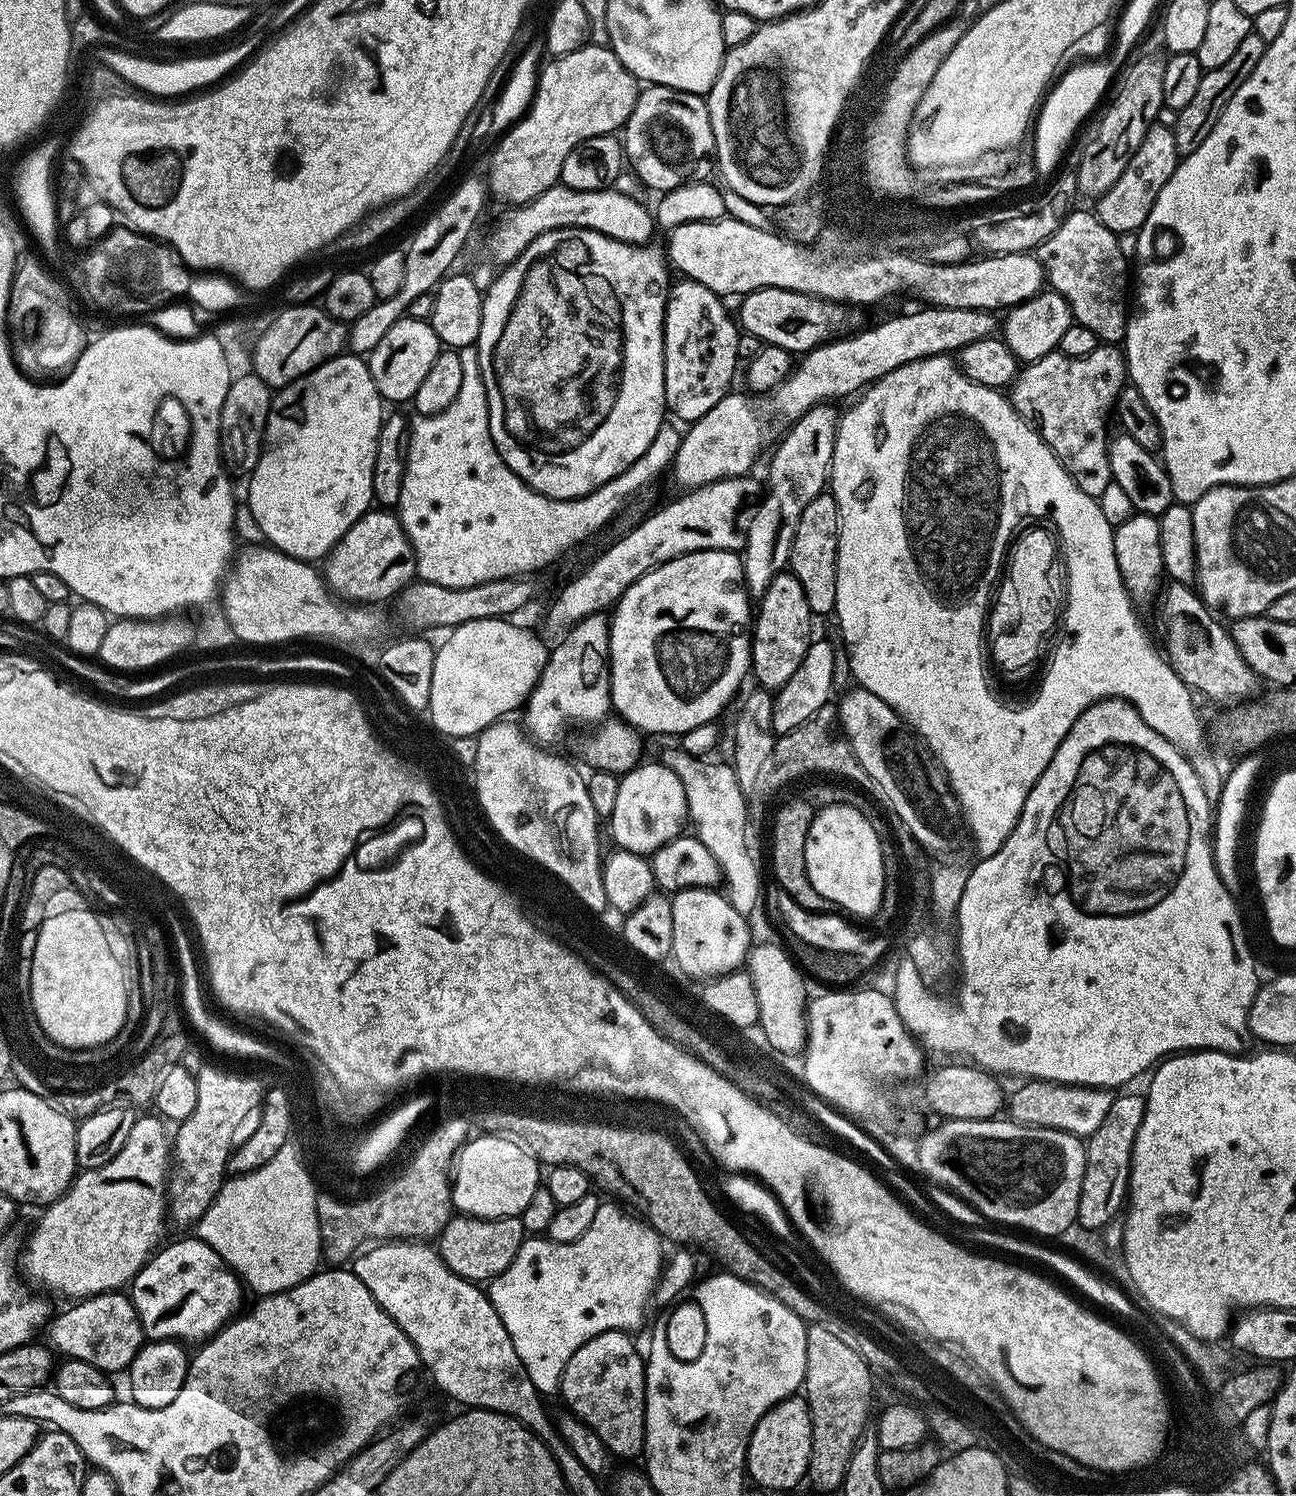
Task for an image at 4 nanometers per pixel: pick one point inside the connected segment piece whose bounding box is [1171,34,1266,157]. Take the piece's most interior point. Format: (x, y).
(1218, 85)

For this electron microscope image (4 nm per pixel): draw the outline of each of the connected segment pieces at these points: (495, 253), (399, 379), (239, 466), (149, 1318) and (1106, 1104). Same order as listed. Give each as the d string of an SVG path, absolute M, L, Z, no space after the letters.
M558 182L528 204L509 207L509 212L502 213L500 221L493 226L492 233L488 236L488 252L493 256L493 261L498 260L499 265L506 265L518 258L518 254L526 250L526 246L534 242L534 238L538 238L538 234L559 228L598 230L618 242L648 244L651 241L652 228L654 229L654 212L644 203L643 199L628 197L615 187L574 190Z
M408 314L394 322L394 326L379 339L378 346L366 356L368 369L374 378L374 386L378 386L378 394L386 402L410 402L414 394L418 394L418 386L426 378L430 366L434 366L434 358L438 358L441 351L438 334L434 334L427 319L416 320Z
M245 371L245 376L237 375L230 390L226 390L226 402L222 402L222 422L220 423L220 458L229 473L250 474L258 466L260 452L264 449L264 427L270 414L273 389L268 387L255 372Z
M191 1239L165 1243L132 1279L132 1305L148 1340L203 1342L241 1311L246 1292L240 1277L209 1244Z
M1024 1080L1021 1088L1016 1088L1006 1100L1006 1112L1017 1124L1024 1124L1027 1128L1049 1128L1050 1130L1062 1130L1081 1138L1087 1138L1102 1126L1106 1114L1110 1110L1114 1099L1113 1093L1107 1088L1083 1088L1082 1086L1070 1086L1069 1084L1051 1084L1045 1080Z

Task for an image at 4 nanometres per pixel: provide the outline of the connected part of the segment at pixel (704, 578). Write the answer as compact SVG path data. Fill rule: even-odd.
M726 550L687 552L681 556L675 556L662 566L650 569L645 576L638 578L638 582L634 582L624 591L610 612L608 665L612 675L612 706L615 715L625 720L637 732L647 734L649 737L652 735L680 738L684 733L694 730L695 727L715 721L716 715L735 698L736 691L739 690L740 683L744 680L744 675L747 677L752 667L752 642L748 627L753 616L754 604L749 597L748 587L744 584L744 562L737 553Z

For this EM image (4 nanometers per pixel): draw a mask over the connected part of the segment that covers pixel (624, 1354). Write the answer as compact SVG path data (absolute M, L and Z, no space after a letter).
M603 1332L594 1338L590 1338L590 1342L586 1342L576 1351L574 1358L570 1358L570 1362L566 1362L566 1370L562 1370L562 1382L560 1383L559 1399L564 1399L568 1403L567 1411L578 1417L586 1426L590 1426L594 1430L594 1434L598 1434L598 1438L602 1438L602 1442L609 1450L613 1457L616 1456L636 1456L639 1457L644 1450L644 1366L645 1357L640 1356L640 1352L636 1349L636 1344L632 1341L633 1337L626 1332Z

